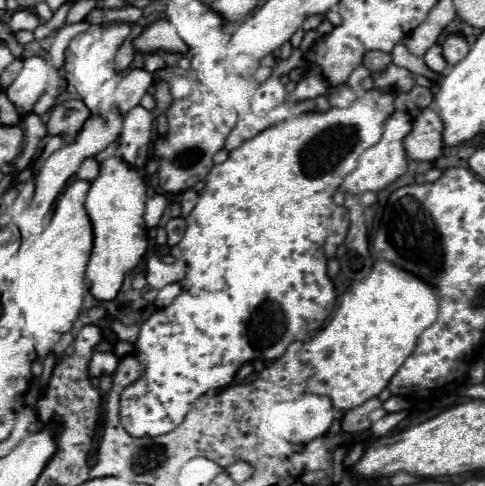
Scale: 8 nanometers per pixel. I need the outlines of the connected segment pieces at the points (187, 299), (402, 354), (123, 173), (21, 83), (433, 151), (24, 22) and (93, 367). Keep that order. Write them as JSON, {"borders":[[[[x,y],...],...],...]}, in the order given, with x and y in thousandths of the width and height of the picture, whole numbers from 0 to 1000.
{"borders":[[[[765,181],[715,222],[633,230],[592,255],[542,267],[472,313],[468,333],[435,346],[406,424],[386,444],[381,486],[369,498],[377,535],[394,551],[410,547],[414,572],[406,588],[402,576],[386,584],[348,630],[315,642],[291,671],[278,724],[299,728],[299,770],[270,794],[254,794],[249,807],[237,807],[233,778],[227,802],[233,844],[221,844],[219,852],[241,848],[245,868],[270,897],[303,901],[353,889],[377,868],[394,827],[474,794],[505,745],[538,728],[542,741],[571,741],[600,704],[629,704],[641,683],[662,679],[691,626],[691,588],[674,568],[674,531],[666,523],[674,461],[691,424],[687,395],[736,346],[736,325],[786,288],[790,259],[802,235],[814,230],[814,202],[810,181]]],[[[777,535],[765,551],[765,564],[748,580],[732,580],[711,597],[682,663],[662,683],[654,683],[649,695],[629,704],[629,745],[649,761],[649,770],[633,782],[633,807],[678,815],[687,823],[687,840],[703,848],[736,840],[748,827],[781,815],[835,737],[856,720],[868,683],[901,658],[901,638],[901,605],[880,580],[852,568],[847,560],[835,560],[810,539]]],[[[266,342],[208,346],[208,362],[188,379],[192,383],[184,387],[175,428],[192,461],[196,498],[175,572],[192,613],[225,621],[241,613],[258,564],[278,556],[303,519],[303,465],[295,453],[303,387],[291,358]]],[[[56,119],[47,123],[47,140],[31,169],[10,185],[14,202],[27,210],[39,239],[52,239],[68,230],[68,218],[89,198],[101,169],[101,132],[80,119]]],[[[893,222],[864,226],[847,247],[847,272],[831,284],[831,300],[852,329],[897,329],[913,313],[913,251]]],[[[35,21],[23,33],[19,53],[23,53],[27,66],[39,66],[39,62],[72,62],[80,53],[80,37],[64,21]]],[[[196,724],[184,745],[184,774],[200,778],[212,770],[233,770],[245,737],[233,724]]]]}

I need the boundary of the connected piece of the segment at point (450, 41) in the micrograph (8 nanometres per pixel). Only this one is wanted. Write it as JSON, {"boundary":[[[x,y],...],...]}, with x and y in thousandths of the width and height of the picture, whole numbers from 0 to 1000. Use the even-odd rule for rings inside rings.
{"boundary":[[[934,66],[934,70],[922,70],[922,78],[913,82],[913,115],[918,115],[918,123],[930,132],[930,136],[938,136],[942,128],[951,128],[959,115],[963,115],[963,107],[967,107],[967,86],[959,82],[959,74],[955,70],[942,70],[942,66]]]}

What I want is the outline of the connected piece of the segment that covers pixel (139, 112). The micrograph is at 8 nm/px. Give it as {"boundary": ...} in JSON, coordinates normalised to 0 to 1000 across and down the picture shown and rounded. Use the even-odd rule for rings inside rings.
{"boundary":[[[291,218],[266,226],[254,243],[254,267],[245,280],[245,321],[278,350],[295,350],[307,329],[307,296],[315,284],[315,239]]]}

